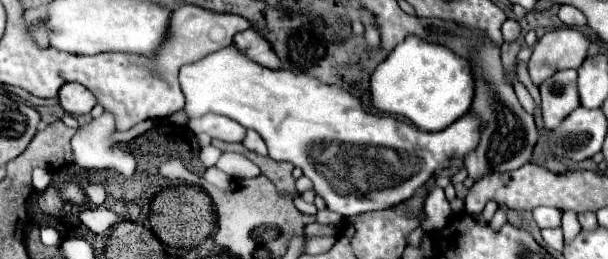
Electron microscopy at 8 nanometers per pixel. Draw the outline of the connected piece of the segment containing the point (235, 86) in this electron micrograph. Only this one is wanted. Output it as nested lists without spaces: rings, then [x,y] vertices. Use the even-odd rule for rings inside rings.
[[[232,45],[214,51],[196,63],[180,67],[178,79],[188,103],[184,105],[184,111],[190,119],[202,117],[206,113],[218,113],[238,121],[246,129],[258,131],[268,145],[270,157],[274,161],[290,161],[296,167],[300,167],[304,175],[312,181],[316,193],[322,199],[326,199],[328,209],[340,213],[342,217],[352,217],[376,209],[388,209],[392,205],[410,199],[414,191],[420,189],[434,173],[448,169],[450,161],[464,159],[470,151],[474,151],[482,131],[482,119],[476,117],[476,113],[466,113],[464,117],[460,117],[458,121],[436,133],[422,131],[416,125],[400,121],[392,115],[374,115],[366,111],[362,101],[344,87],[326,85],[320,79],[310,77],[306,73],[268,69],[252,61],[248,55],[244,57],[244,53]],[[318,145],[320,147],[328,145],[328,149],[330,147],[336,149],[332,149],[332,153],[314,153]]]

